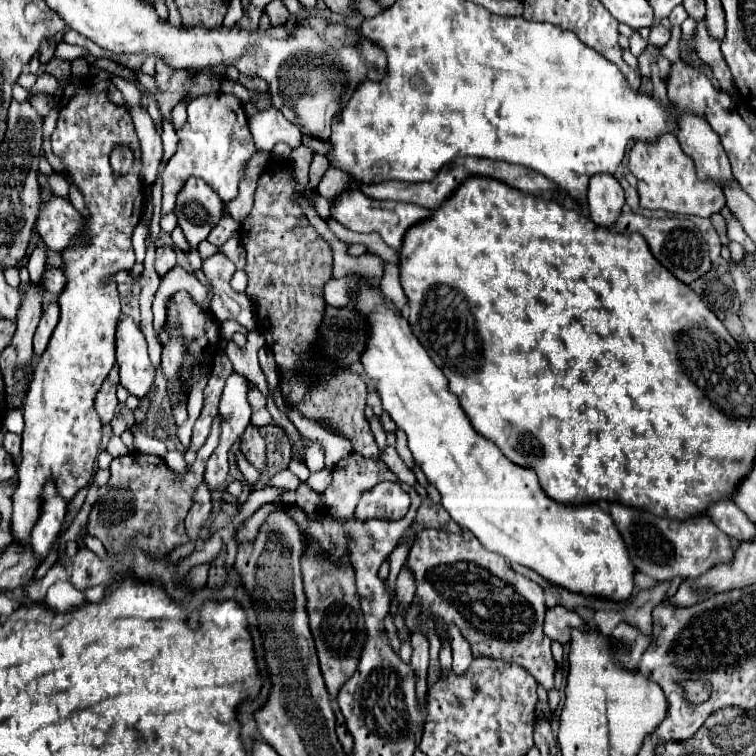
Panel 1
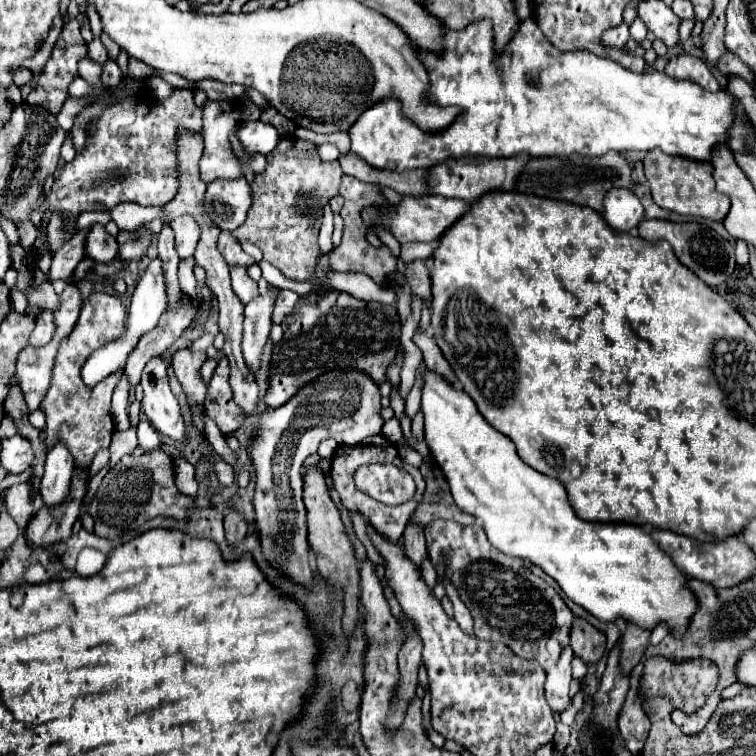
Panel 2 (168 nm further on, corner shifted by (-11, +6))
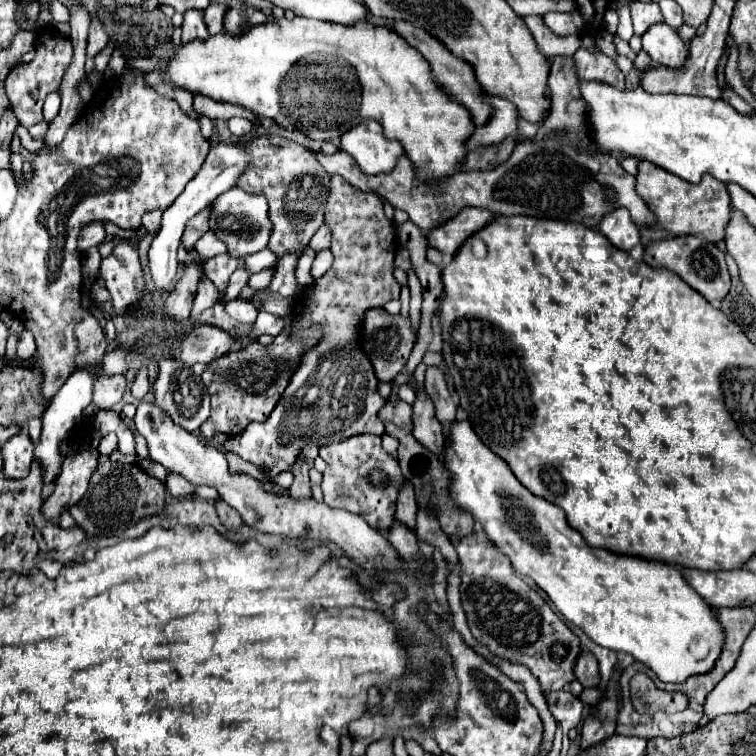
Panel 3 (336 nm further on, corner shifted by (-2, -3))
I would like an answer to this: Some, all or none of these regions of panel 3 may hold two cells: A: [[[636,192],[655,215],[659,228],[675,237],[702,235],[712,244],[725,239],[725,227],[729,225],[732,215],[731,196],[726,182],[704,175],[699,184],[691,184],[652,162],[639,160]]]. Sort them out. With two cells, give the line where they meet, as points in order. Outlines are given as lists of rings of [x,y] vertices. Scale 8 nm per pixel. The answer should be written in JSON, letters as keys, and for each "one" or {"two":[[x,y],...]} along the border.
{"A":"one"}

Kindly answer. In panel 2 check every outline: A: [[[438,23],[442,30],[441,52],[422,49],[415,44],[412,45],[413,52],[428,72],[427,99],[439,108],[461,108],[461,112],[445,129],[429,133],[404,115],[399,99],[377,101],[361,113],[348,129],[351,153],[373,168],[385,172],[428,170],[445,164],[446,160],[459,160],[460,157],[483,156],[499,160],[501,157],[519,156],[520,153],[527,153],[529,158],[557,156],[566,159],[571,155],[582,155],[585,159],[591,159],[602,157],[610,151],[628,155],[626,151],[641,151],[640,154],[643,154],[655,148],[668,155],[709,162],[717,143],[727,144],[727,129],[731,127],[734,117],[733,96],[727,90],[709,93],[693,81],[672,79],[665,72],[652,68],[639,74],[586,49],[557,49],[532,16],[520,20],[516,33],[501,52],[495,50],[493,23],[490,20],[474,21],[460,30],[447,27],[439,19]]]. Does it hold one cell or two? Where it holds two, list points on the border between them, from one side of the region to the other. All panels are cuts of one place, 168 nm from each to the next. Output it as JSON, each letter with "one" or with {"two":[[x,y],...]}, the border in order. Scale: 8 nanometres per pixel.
{"A":"one"}

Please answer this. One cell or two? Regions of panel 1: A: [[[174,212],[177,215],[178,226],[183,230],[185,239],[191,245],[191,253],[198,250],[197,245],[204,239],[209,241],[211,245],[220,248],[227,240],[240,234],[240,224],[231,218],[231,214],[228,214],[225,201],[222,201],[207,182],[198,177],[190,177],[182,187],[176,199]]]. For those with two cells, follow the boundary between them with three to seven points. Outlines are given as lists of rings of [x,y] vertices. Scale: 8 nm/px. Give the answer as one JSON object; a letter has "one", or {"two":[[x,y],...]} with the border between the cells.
{"A":{"two":[[227,214],[208,233],[207,239]]}}

